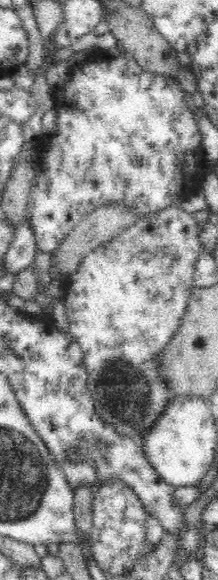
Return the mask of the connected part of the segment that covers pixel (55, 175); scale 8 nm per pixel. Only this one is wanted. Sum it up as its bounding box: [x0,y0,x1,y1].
[26,54,201,253]

